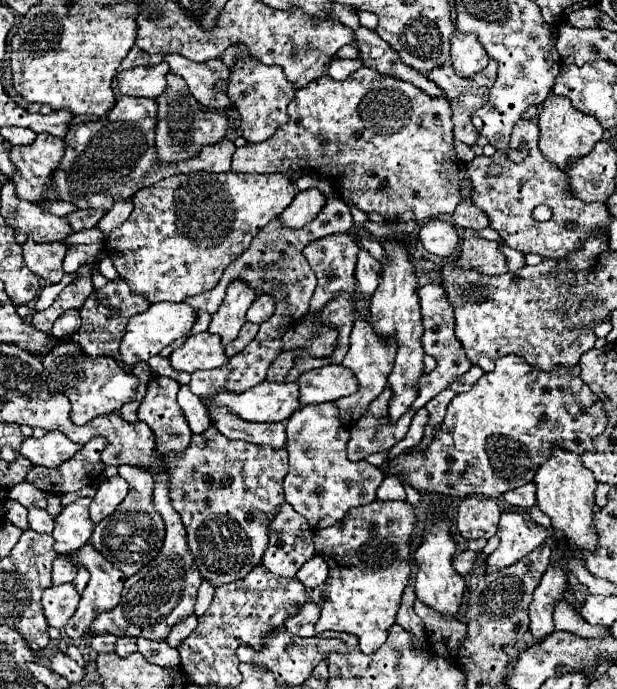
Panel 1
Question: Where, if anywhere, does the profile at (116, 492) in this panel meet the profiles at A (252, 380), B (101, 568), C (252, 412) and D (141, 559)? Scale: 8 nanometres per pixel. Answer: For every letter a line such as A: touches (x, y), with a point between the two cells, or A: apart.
A: apart
B: apart
C: apart
D: touches (121, 501)

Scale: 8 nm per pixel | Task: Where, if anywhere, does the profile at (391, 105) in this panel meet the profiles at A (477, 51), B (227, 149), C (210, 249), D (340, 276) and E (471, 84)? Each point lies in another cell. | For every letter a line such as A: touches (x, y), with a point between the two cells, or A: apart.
A: apart
B: touches (231, 158)
C: touches (262, 174)
D: apart
E: touches (451, 115)

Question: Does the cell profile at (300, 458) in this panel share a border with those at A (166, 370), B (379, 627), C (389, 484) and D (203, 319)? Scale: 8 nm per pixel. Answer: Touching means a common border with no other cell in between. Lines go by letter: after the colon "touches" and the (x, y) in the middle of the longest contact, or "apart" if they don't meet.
A: apart
B: touches (345, 515)
C: touches (379, 487)
D: apart

